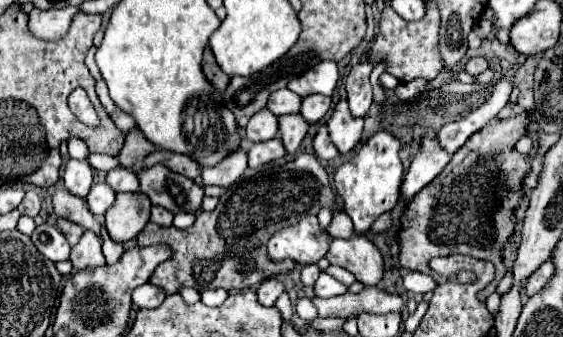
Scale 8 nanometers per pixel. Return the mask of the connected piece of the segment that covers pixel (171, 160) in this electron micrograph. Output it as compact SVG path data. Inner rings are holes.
M156 149L156 151L152 151L152 153L142 161L144 167L152 167L152 165L156 165L156 163L166 165L168 169L172 169L172 171L176 171L176 173L188 177L188 179L196 179L196 177L200 175L200 165L198 165L194 159L190 159L190 157L186 157L186 155L180 155L180 153Z

